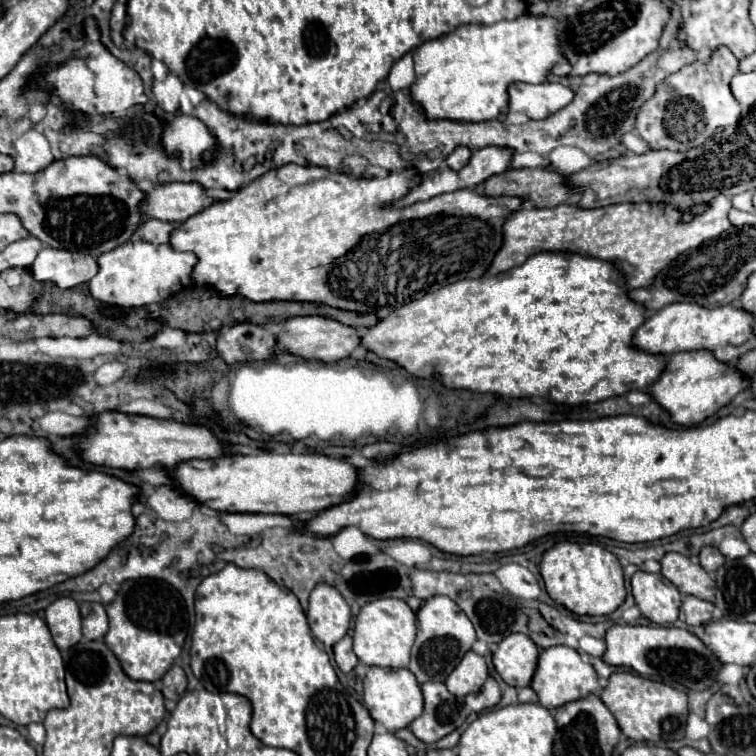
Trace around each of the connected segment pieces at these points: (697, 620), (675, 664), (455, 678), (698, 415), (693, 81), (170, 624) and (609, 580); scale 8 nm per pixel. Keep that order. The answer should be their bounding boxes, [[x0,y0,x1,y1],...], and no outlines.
[[681,596,713,626],[603,624,721,690],[445,650,489,696],[651,350,751,426],[635,48,741,150],[105,578,189,680],[539,542,625,616]]

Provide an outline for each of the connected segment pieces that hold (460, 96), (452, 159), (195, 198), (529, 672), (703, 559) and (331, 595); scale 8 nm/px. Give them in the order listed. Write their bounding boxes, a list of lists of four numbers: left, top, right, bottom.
[[411,14,565,122],[447,146,471,170],[141,182,219,222],[493,634,539,686],[699,546,725,572],[307,582,351,646]]

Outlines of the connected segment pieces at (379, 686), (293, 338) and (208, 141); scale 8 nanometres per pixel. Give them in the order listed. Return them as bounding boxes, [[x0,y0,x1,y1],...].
[[363,666,423,732],[277,316,361,362],[163,116,215,170]]

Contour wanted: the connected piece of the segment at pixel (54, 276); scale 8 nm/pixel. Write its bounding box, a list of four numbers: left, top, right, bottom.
[31,248,97,288]

